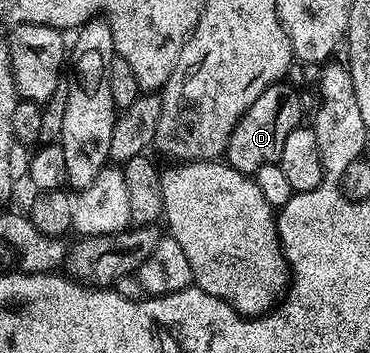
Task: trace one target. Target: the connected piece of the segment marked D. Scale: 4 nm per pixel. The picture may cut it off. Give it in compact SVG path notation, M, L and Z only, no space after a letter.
M286 83L269 84L264 94L260 94L260 98L256 98L256 102L248 106L228 138L224 153L225 163L247 174L260 170L260 166L278 163L284 150L284 138L288 138L288 134L292 134L292 130L296 130L303 123L302 100L298 97L297 90Z

